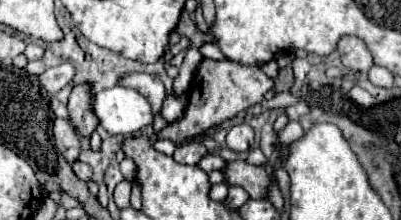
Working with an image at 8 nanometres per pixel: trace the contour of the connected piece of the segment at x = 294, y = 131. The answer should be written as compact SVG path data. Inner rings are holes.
M289 121L287 127L279 133L279 141L281 143L293 143L293 141L299 141L303 135L303 127L297 123L297 121Z

